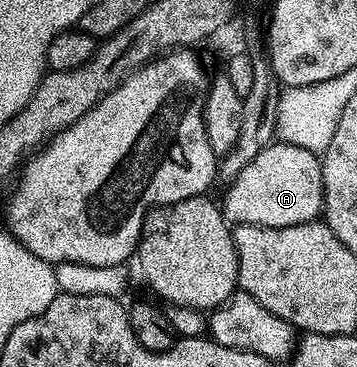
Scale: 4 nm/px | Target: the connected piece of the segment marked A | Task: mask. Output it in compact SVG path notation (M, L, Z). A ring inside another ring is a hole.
M269 142L262 152L249 156L243 170L228 181L223 211L230 225L254 224L264 228L282 228L317 220L323 212L325 191L321 181L321 162L318 153Z

